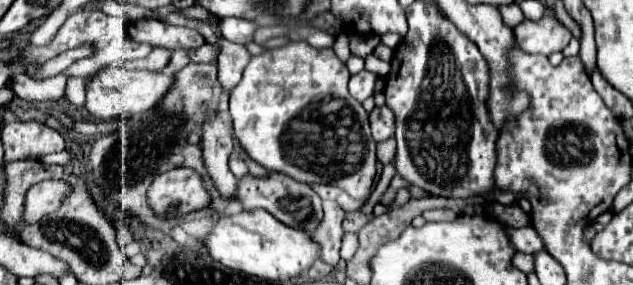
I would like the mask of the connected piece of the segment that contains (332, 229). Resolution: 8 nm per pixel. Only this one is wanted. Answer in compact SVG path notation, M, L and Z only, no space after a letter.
M323 201L323 213L325 217L315 229L313 239L321 245L321 261L335 267L339 263L339 249L341 249L341 241L345 233L343 231L345 211L339 209L335 201Z

